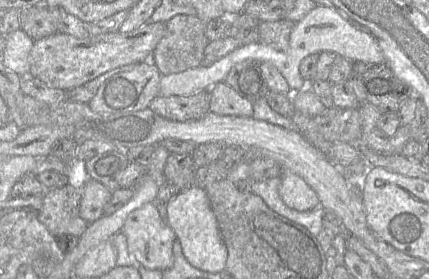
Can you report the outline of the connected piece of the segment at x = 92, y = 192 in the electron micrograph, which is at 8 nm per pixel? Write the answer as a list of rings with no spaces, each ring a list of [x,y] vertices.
[[[89,179],[81,189],[80,217],[89,224],[96,221],[104,215],[111,198],[112,192],[102,183]]]

